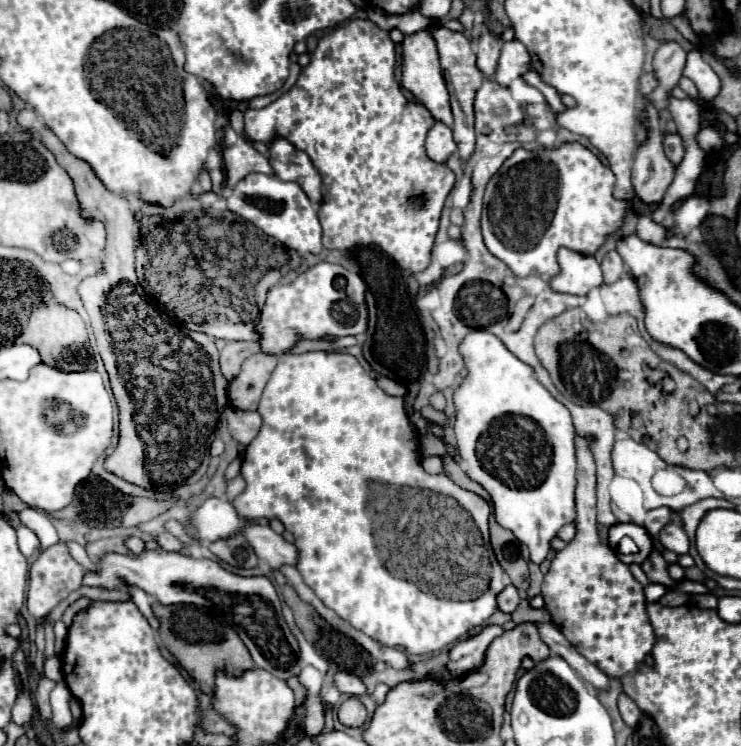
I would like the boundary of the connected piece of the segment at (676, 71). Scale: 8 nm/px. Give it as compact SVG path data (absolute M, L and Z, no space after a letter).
M671 40L671 42L663 42L659 46L655 60L653 60L653 68L655 68L655 76L659 80L659 86L653 90L653 94L649 98L655 104L655 108L667 106L665 100L683 74L685 58L687 58L687 52L679 46L679 42Z

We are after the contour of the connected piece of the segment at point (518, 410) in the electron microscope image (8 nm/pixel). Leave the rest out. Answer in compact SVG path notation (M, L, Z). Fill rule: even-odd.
M473 330L461 342L461 354L469 370L467 378L455 390L455 434L457 450L469 478L479 482L493 500L495 520L509 528L531 550L531 562L543 562L551 550L549 542L557 530L575 520L575 426L571 412L557 402L535 378L529 364L513 356L505 344L487 330Z

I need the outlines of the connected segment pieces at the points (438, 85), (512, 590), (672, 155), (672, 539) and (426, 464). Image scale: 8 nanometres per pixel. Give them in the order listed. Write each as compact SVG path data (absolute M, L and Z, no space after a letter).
M421 30L415 34L405 36L403 40L403 88L407 88L429 112L435 120L453 126L453 114L451 114L451 106L449 106L449 94L445 88L445 80L441 76L441 66L439 66L439 54L435 48L433 38L429 36L429 32Z
M505 586L501 592L499 592L499 596L497 596L497 608L501 610L501 612L505 612L505 614L511 614L515 608L517 608L517 604L519 604L519 592L517 592L517 588L515 586Z
M675 132L675 134L665 134L663 138L663 146L665 146L665 152L667 152L667 158L677 166L683 156L685 156L685 144L683 144L683 138Z
M667 524L661 532L659 532L659 542L667 548L673 550L675 554L687 554L689 552L689 538L685 534L685 530L681 526L675 524Z
M427 456L427 458L423 458L423 468L429 474L441 474L445 470L443 458L439 458L439 456Z

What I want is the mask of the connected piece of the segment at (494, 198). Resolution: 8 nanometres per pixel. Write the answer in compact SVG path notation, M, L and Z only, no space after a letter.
M579 142L535 152L517 148L485 190L481 218L485 246L519 278L531 274L553 278L559 274L557 252L561 246L593 256L607 236L625 224L629 202L615 198L613 188L611 168Z

